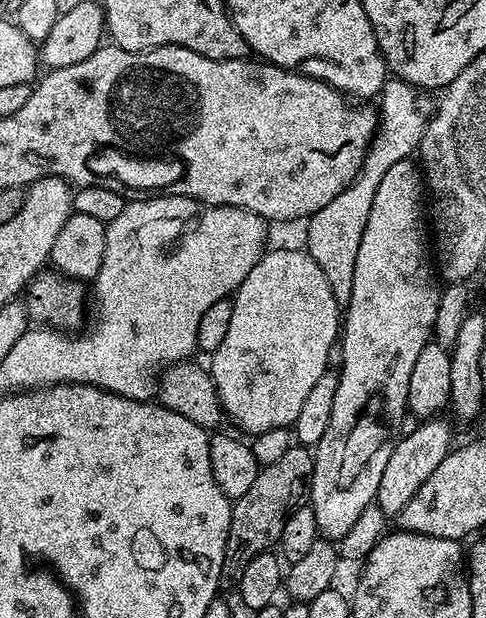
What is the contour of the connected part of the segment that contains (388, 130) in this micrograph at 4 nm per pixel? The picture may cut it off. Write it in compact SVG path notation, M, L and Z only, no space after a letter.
M395 78L385 83L384 91L378 97L378 127L376 137L368 148L364 164L360 167L356 180L334 202L322 206L312 216L307 217L308 244L306 251L322 266L322 274L326 274L326 282L330 282L330 290L334 290L334 298L341 306L347 305L351 298L351 284L354 282L355 263L358 248L362 243L363 231L366 230L367 219L382 176L396 162L409 158L419 149L420 139L424 133L426 112L420 109L416 101L417 89Z

